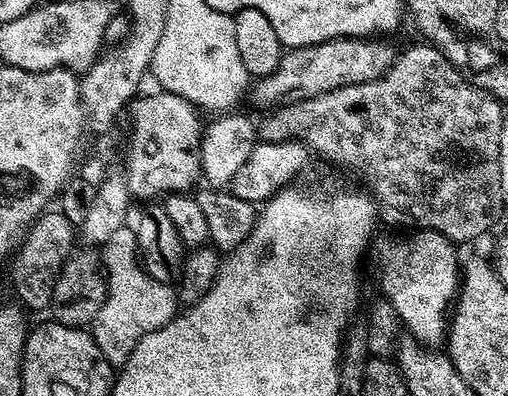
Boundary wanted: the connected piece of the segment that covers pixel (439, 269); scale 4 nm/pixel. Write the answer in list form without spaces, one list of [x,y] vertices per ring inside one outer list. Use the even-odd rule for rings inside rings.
[[[414,229],[411,232],[407,239],[379,234],[372,243],[372,259],[374,255],[378,279],[382,282],[381,294],[392,303],[398,322],[409,338],[424,347],[438,349],[447,338],[448,312],[460,290],[459,248],[438,231]]]

